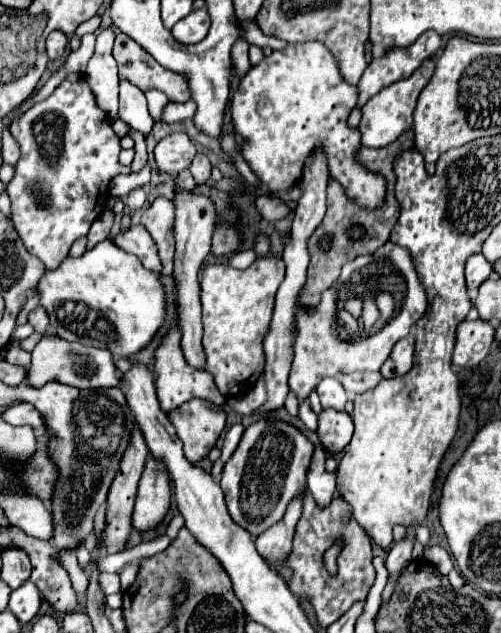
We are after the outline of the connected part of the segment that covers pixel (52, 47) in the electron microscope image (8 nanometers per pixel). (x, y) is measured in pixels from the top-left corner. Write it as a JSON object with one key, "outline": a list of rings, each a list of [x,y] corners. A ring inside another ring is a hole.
{"outline":[[[52,31],[46,39],[46,53],[52,61],[60,59],[66,51],[66,45],[68,45],[68,37],[62,35],[62,31]]]}

